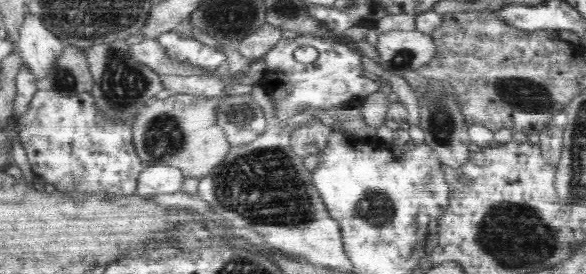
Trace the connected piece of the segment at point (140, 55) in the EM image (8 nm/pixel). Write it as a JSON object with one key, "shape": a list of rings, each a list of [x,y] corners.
{"shape":[[[145,39],[140,44],[132,45],[131,50],[129,50],[129,57],[143,65],[147,65],[149,69],[160,75],[193,76],[199,72],[197,66],[189,65],[185,61],[179,62],[169,59],[165,49],[159,45],[157,39]]]}

